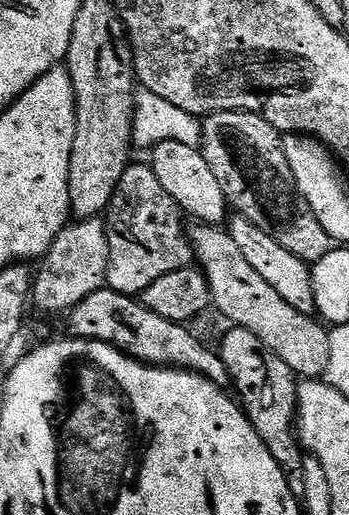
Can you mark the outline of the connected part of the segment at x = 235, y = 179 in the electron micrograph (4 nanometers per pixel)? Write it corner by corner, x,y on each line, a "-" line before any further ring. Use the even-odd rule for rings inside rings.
230,108
219,109
205,119
201,149
233,213
251,220
260,220
263,227
274,228
270,230
272,240
276,240
280,248
288,248
288,252
292,252
292,256
296,256
301,262
319,262
332,248
332,239
328,232
324,232
320,220
316,220
316,216
300,201
298,185
288,164
282,131
276,129
273,121
262,114
253,114
250,110
226,109

